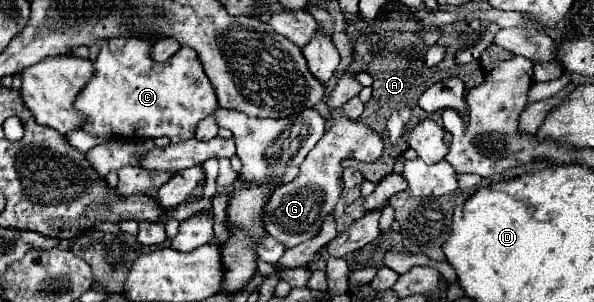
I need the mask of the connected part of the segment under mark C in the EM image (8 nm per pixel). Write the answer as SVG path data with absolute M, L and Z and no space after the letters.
M114 37L104 43L94 61L94 75L76 99L76 109L88 115L88 123L84 125L86 133L142 139L168 137L172 143L195 137L198 123L218 107L214 87L206 77L198 55L190 47L180 47L172 59L156 63L150 59L150 51L152 47L144 37Z

